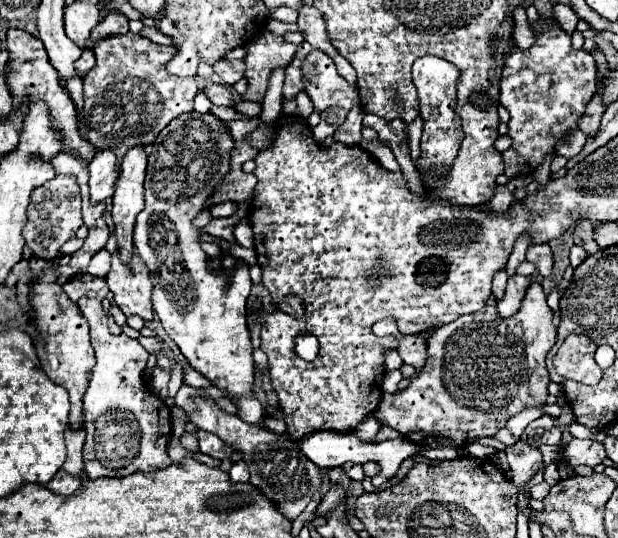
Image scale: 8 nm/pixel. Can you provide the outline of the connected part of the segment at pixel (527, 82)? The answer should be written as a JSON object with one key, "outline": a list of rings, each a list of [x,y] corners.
{"outline":[[[541,18],[541,26],[543,26],[543,34],[537,36],[537,42],[533,48],[529,48],[529,50],[515,48],[505,58],[505,68],[503,68],[503,76],[501,76],[501,98],[499,100],[511,114],[509,136],[513,138],[511,148],[503,152],[505,174],[509,178],[535,172],[535,168],[539,168],[543,164],[545,156],[551,150],[555,150],[557,142],[563,140],[571,130],[577,128],[577,122],[585,112],[585,104],[597,92],[597,64],[595,64],[593,56],[585,50],[573,50],[571,36],[567,32],[563,32],[557,22],[549,22],[549,20]]]}

